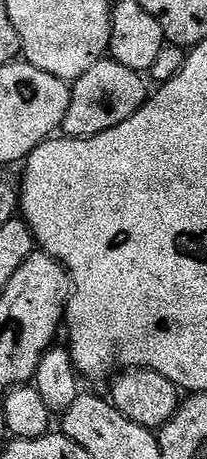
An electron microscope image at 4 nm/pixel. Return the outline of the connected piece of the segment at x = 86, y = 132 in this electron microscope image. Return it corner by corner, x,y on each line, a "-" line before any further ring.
104,57
99,60
89,73
74,80
70,84
69,113
65,113
62,134
69,139
88,139
97,133
105,133
105,129
113,129
121,125
121,121
129,121
137,109
149,98
148,84
143,84
144,76
133,69
125,69
117,60

